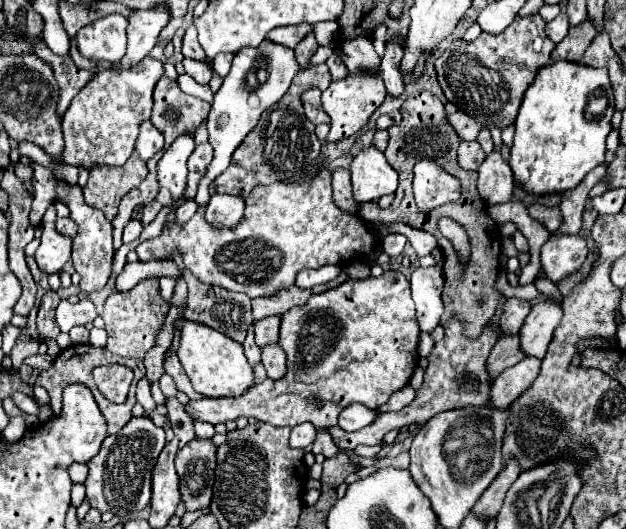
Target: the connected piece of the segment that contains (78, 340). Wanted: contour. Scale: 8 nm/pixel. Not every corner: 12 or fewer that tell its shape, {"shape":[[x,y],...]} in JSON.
{"shape":[[73,327],[69,335],[74,345],[88,344],[89,331]]}

